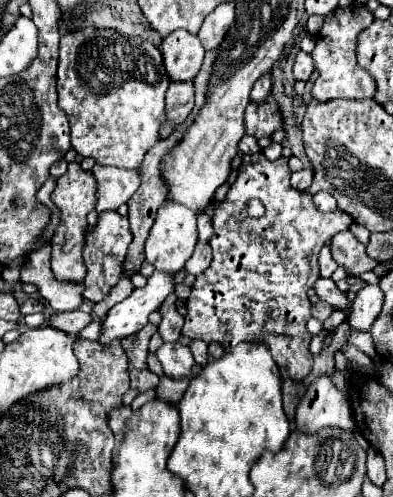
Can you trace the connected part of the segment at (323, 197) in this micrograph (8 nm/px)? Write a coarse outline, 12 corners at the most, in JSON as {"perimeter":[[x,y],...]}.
{"perimeter":[[328,192],[314,196],[316,208],[322,212],[338,210],[336,198]]}

